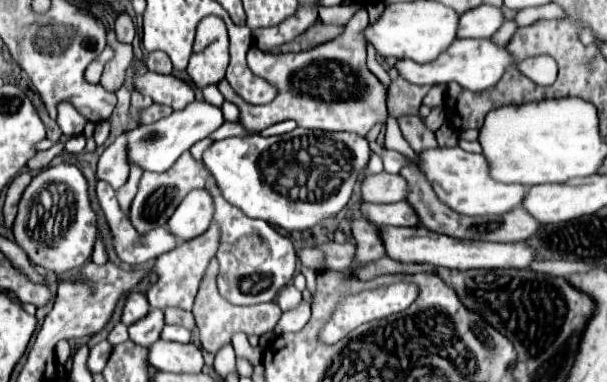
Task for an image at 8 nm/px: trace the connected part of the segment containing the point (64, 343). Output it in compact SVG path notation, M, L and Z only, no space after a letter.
M61 340L55 347L55 358L58 364L64 365L71 357L71 348L67 340Z

